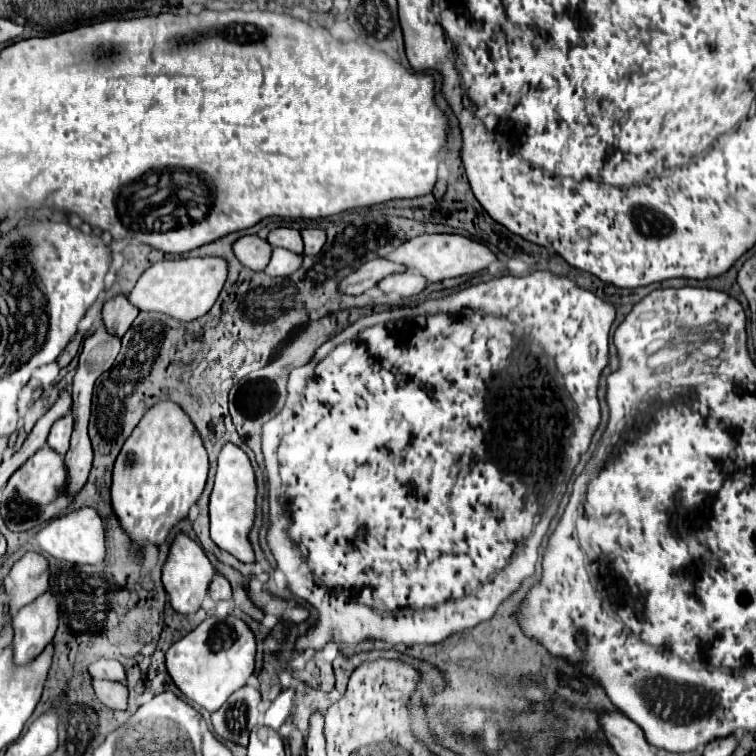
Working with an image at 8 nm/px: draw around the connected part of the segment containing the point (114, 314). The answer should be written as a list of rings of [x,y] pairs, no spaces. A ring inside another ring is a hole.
[[[117,296],[113,300],[107,300],[103,306],[103,326],[113,336],[121,338],[131,328],[137,314],[139,312],[135,312],[131,304],[127,304],[127,296]]]

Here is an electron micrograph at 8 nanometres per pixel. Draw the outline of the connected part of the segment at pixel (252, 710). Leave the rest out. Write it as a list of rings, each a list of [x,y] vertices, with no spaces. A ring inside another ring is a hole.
[[[239,688],[239,692],[235,692],[231,700],[227,700],[227,704],[223,704],[223,708],[211,716],[215,734],[221,740],[247,746],[251,730],[259,724],[259,702],[261,694],[255,688]]]

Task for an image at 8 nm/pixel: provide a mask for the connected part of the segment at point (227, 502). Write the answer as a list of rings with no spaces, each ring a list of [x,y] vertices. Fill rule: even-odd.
[[[231,442],[223,444],[217,458],[217,476],[215,476],[215,486],[211,492],[211,502],[209,502],[211,540],[221,550],[233,554],[241,562],[255,562],[251,544],[247,540],[247,534],[255,516],[255,492],[257,492],[255,474],[253,474],[247,454]]]

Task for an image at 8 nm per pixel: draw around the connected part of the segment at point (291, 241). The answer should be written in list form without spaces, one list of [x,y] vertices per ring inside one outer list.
[[[275,228],[275,230],[271,230],[269,236],[267,236],[267,242],[271,246],[281,246],[281,248],[287,248],[295,254],[303,254],[301,234],[293,228]]]

